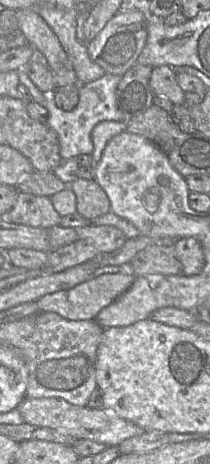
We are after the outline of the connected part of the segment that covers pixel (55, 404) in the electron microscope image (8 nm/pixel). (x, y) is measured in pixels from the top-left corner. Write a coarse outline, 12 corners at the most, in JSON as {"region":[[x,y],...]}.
{"region":[[25,397],[24,423],[118,446],[145,430],[103,409]]}

